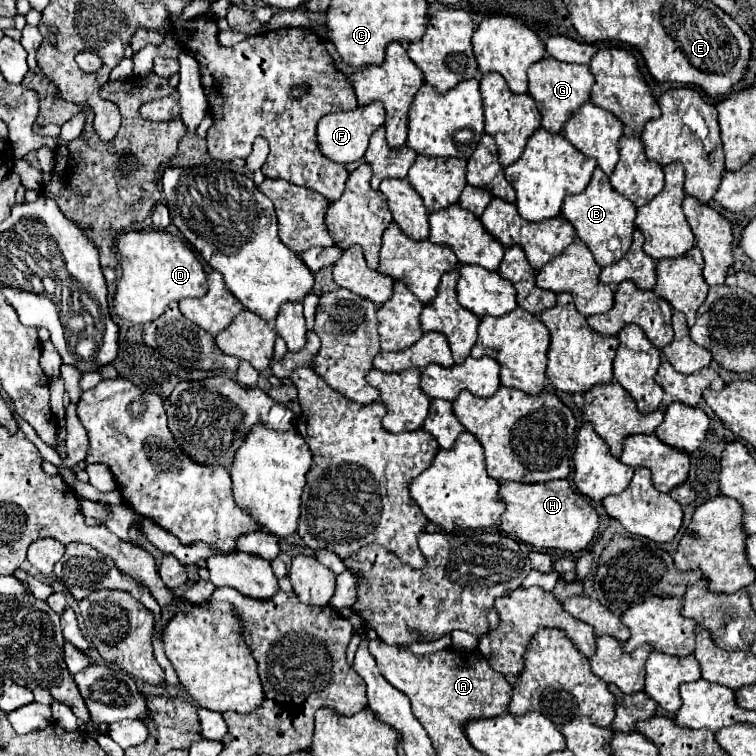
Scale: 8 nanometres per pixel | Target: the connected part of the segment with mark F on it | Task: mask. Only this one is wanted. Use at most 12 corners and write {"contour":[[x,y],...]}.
{"contour":[[382,102],[330,112],[318,122],[324,156],[360,160],[376,128]]}

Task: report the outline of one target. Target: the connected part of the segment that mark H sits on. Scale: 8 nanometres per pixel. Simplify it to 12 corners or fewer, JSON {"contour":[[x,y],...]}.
{"contour":[[568,480],[502,482],[508,536],[580,552],[600,516]]}

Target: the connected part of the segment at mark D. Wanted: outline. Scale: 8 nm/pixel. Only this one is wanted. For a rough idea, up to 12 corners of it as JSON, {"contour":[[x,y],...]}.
{"contour":[[162,230],[118,238],[114,312],[150,324],[172,300],[208,292],[184,240]]}

